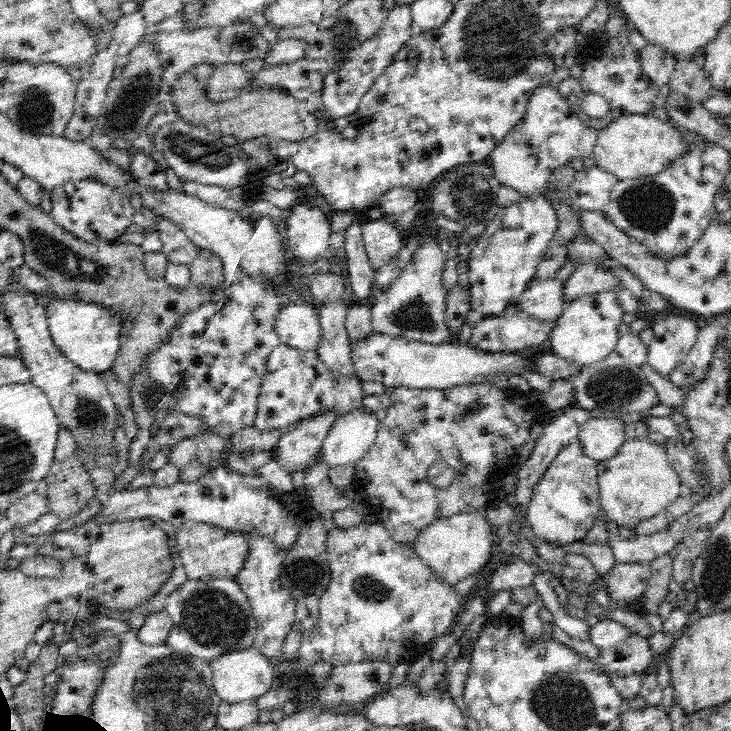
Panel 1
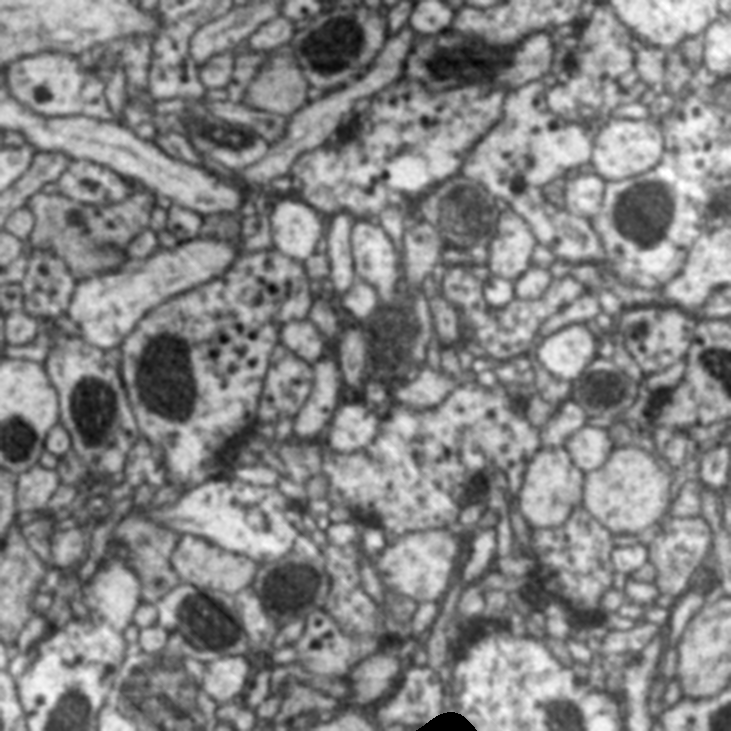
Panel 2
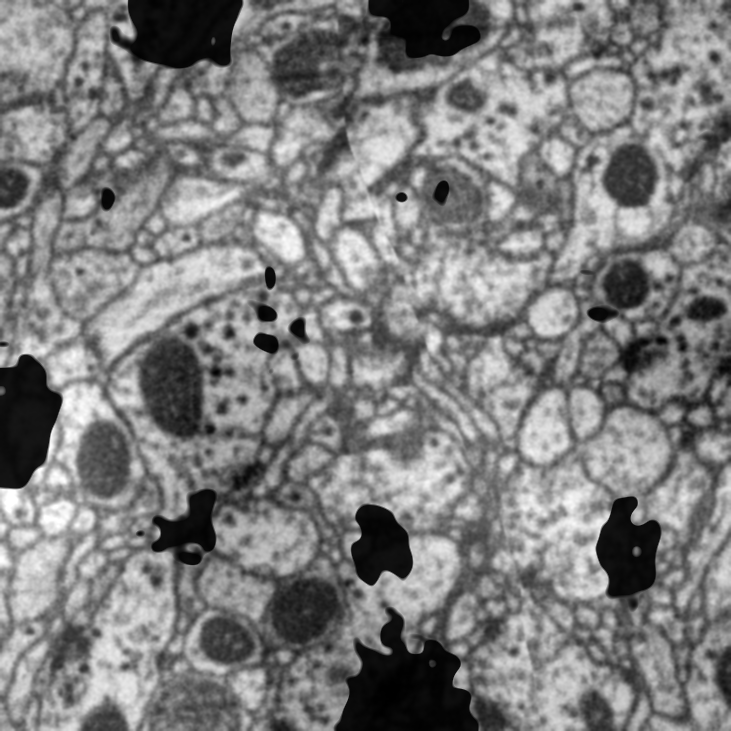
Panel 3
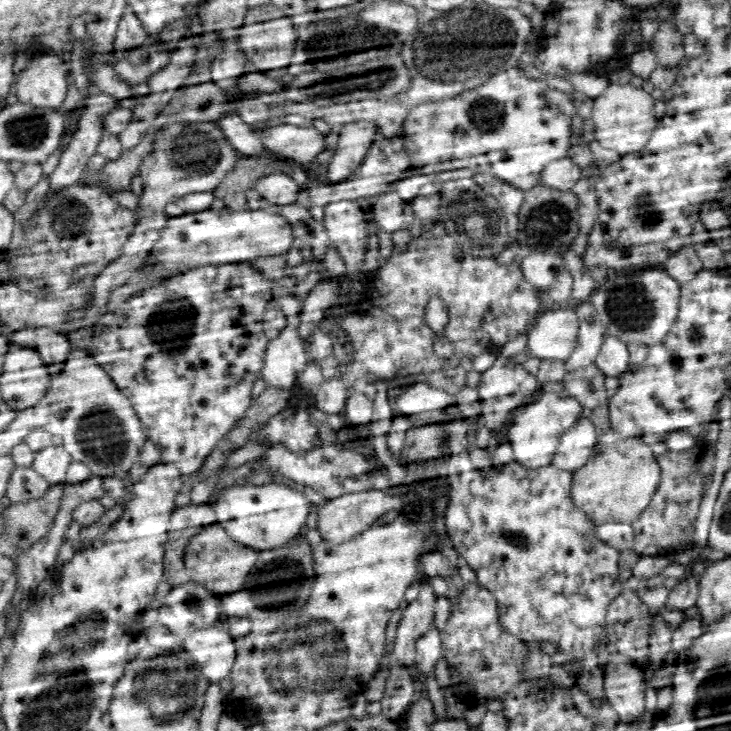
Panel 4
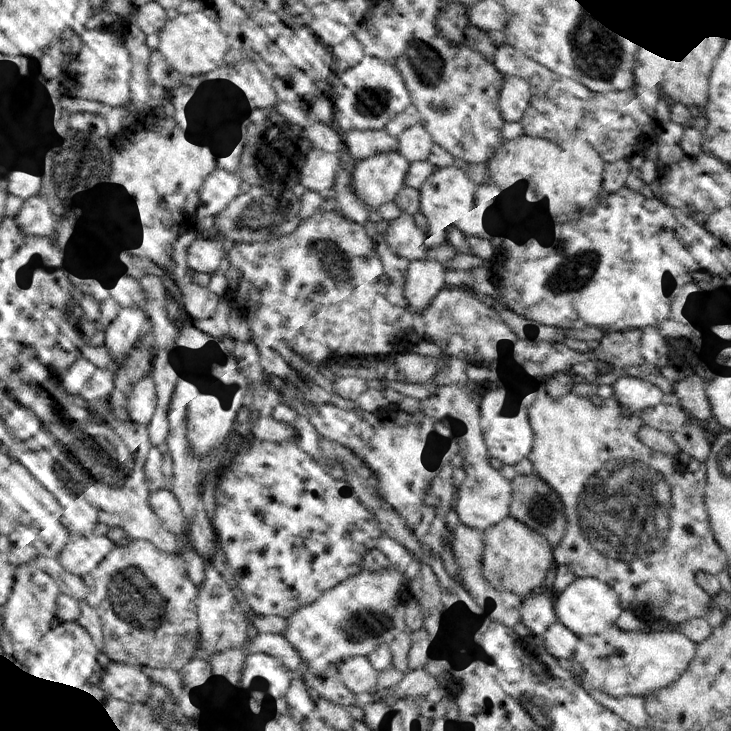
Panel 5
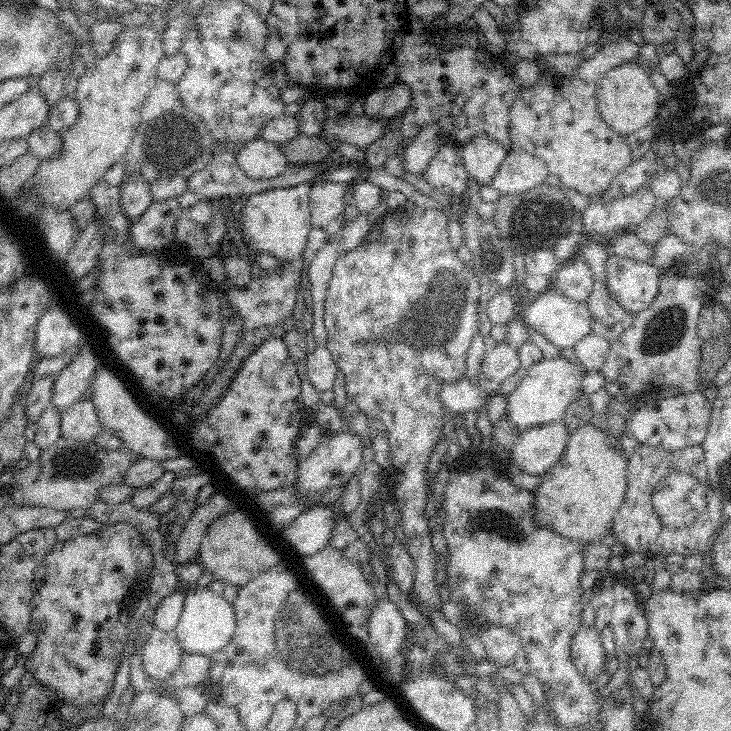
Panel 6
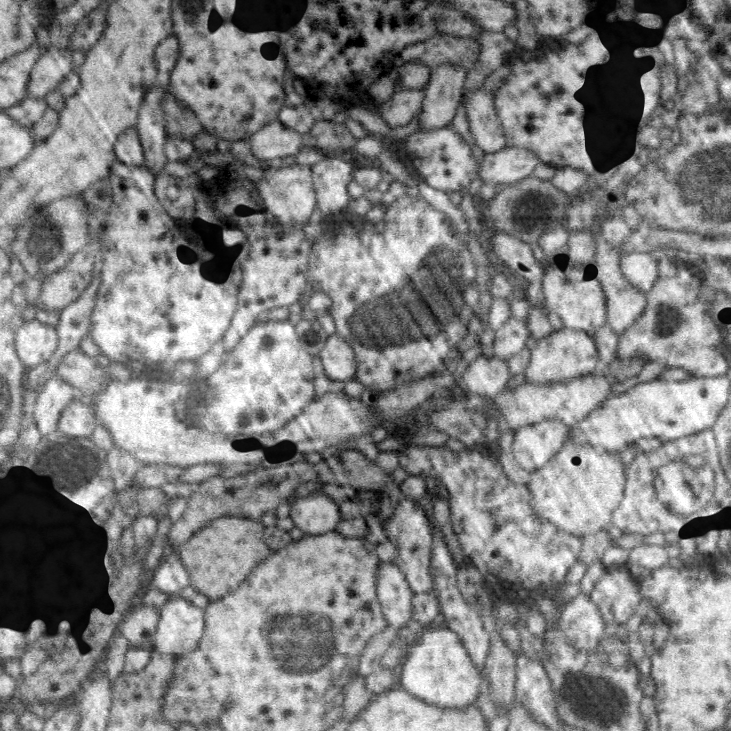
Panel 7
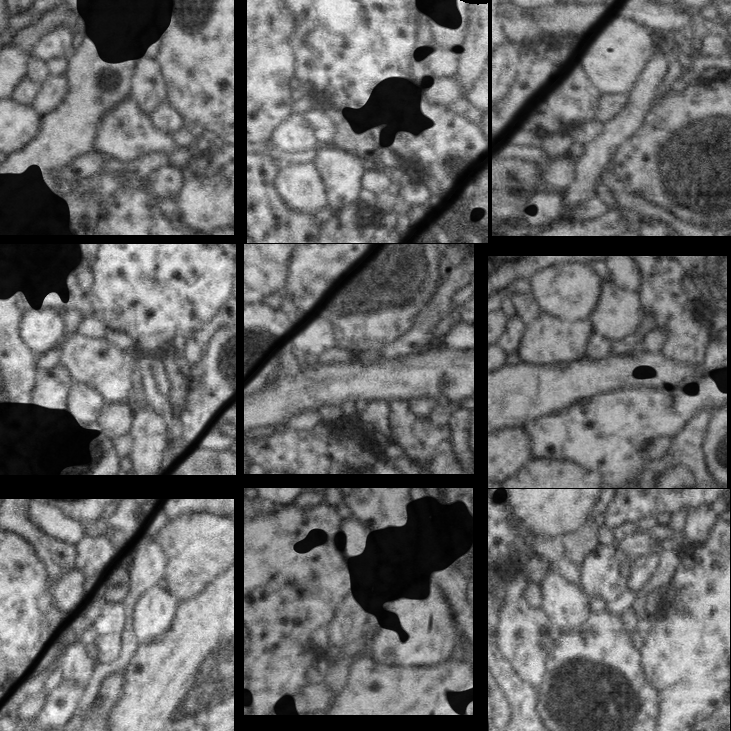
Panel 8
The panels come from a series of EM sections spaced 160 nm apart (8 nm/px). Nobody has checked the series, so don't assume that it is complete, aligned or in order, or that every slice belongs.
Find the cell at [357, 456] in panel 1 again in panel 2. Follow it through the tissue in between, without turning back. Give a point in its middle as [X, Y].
[352, 430]

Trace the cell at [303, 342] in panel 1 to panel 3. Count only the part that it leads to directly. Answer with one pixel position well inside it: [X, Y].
[313, 359]

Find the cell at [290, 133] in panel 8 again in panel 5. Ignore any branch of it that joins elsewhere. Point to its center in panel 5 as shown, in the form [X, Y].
[144, 401]

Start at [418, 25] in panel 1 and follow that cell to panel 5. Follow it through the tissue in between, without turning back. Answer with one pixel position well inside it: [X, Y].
[26, 179]

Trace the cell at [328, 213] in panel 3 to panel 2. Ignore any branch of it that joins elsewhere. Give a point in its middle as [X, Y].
[343, 276]

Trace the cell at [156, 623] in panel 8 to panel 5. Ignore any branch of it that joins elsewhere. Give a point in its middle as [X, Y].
[589, 604]

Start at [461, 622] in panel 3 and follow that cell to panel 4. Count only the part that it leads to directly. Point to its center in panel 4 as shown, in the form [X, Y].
[419, 618]

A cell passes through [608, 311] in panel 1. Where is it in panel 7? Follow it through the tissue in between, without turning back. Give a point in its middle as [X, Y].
[577, 298]

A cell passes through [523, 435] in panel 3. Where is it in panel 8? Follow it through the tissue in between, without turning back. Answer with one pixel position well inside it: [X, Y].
[547, 342]

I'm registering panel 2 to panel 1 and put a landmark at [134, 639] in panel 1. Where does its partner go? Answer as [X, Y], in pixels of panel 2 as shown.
[128, 654]

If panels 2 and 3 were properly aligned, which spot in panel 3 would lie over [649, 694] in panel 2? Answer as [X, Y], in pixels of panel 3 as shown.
[671, 656]

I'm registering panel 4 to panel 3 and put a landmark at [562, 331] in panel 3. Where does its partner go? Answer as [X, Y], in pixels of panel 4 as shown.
[567, 361]

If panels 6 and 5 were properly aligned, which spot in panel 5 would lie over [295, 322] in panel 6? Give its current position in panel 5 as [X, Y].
[304, 395]

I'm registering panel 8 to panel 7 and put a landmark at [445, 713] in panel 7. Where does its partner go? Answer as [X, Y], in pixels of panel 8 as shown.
[427, 693]

